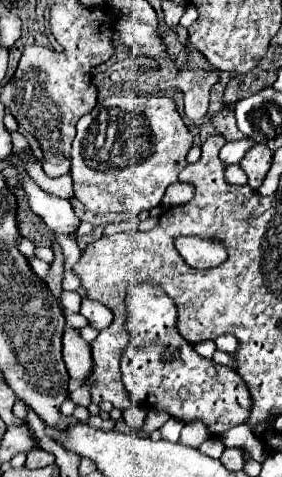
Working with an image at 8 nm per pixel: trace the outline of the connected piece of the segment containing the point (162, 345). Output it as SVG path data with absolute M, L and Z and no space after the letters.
M151 284L131 286L127 294L127 328L131 334L131 354L123 356L121 368L125 374L125 386L131 394L131 400L141 406L155 406L183 422L201 420L209 426L211 436L219 436L235 424L243 424L247 420L247 410L251 408L247 386L237 372L229 366L215 364L209 358L203 358L195 352L193 344L189 344L177 330L177 306L175 302L161 290Z

